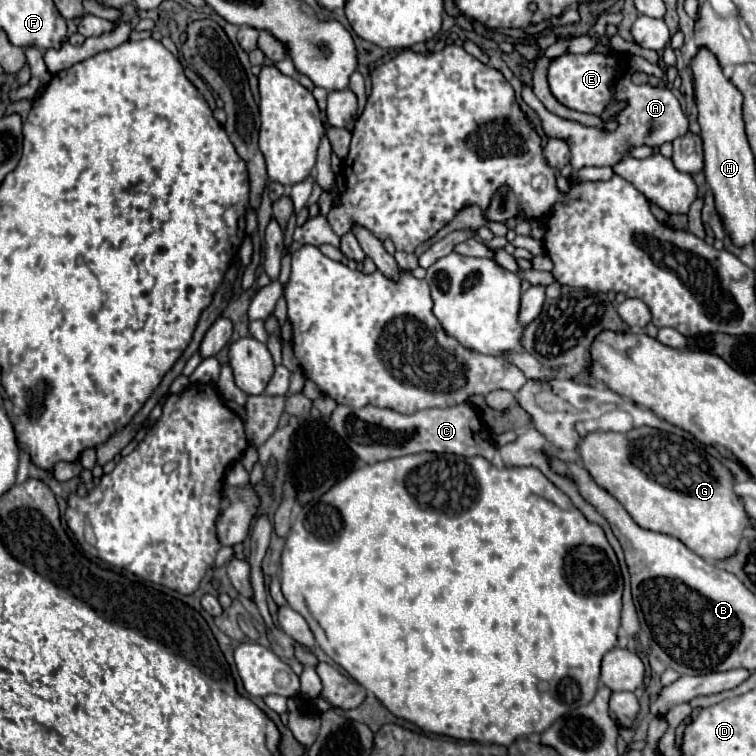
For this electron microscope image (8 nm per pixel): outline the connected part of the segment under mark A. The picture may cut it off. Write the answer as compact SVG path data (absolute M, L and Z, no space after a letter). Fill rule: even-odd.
M624 74L622 80L618 82L616 98L618 100L624 98L628 102L628 106L616 116L620 126L614 132L602 132L598 128L588 128L588 126L564 120L564 118L548 112L542 106L542 102L534 96L530 86L524 86L522 98L538 114L538 118L542 120L542 130L544 130L546 138L566 140L566 144L568 144L568 148L572 152L572 166L574 166L574 170L584 168L584 166L614 166L616 162L622 160L622 156L626 154L626 150L630 146L648 144L652 148L658 148L664 142L672 142L674 138L684 136L688 132L688 120L686 120L678 100L676 100L676 96L668 88L652 88L650 84L636 86L630 80L630 74Z

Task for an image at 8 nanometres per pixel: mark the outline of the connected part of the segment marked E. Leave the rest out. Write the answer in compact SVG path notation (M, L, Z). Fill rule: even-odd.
M586 52L586 54L562 54L550 60L548 66L548 84L554 98L578 112L600 116L610 104L614 104L612 88L626 72L626 58L618 58L616 54L600 54L600 52Z

